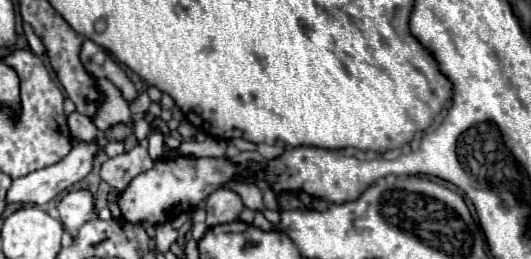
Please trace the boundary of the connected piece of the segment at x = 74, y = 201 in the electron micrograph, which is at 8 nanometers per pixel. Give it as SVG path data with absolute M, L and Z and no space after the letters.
M87 190L69 192L61 198L61 202L57 204L57 210L65 228L71 232L71 236L75 236L77 230L95 216L93 196Z

